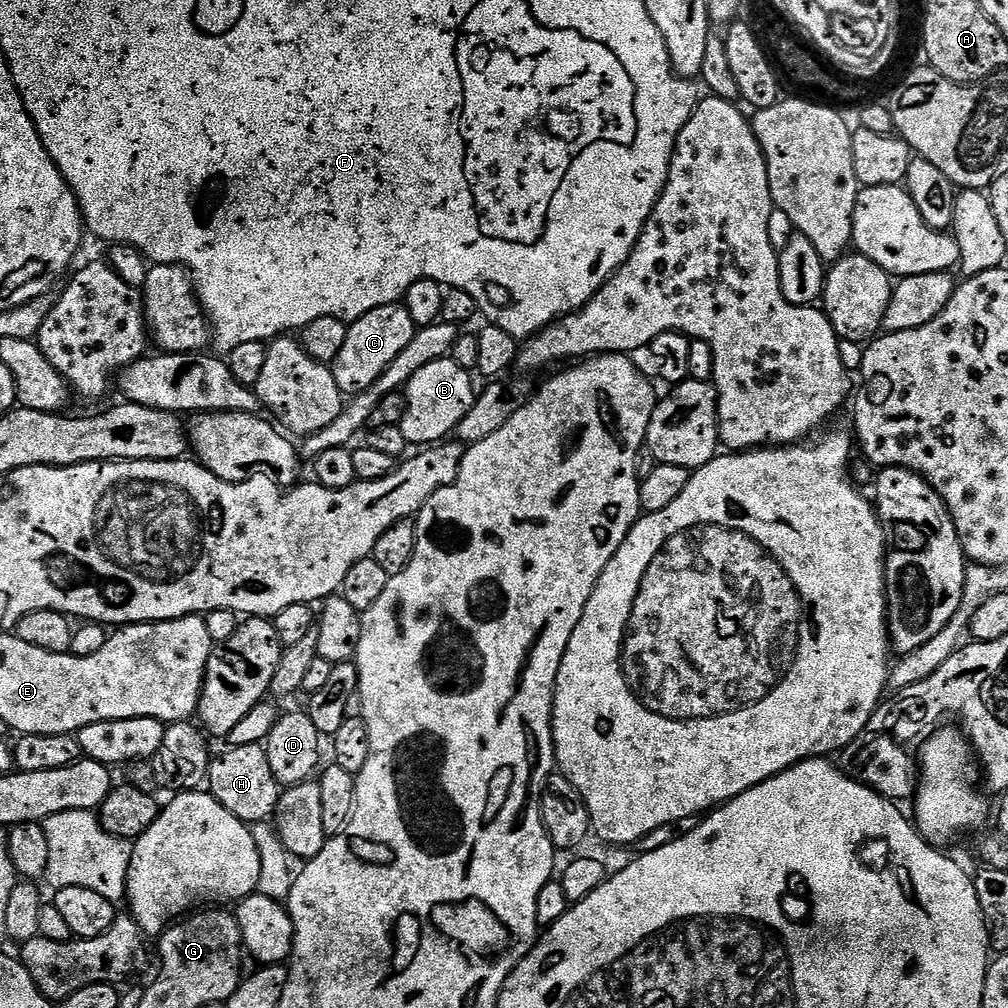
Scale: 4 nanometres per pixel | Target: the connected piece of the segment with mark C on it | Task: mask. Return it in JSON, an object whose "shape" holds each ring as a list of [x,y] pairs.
{"shape":[[[403,303],[378,306],[378,310],[370,310],[370,314],[351,321],[346,342],[342,345],[338,358],[334,358],[330,365],[334,382],[338,382],[338,390],[348,398],[361,396],[366,390],[370,390],[370,386],[374,386],[374,382],[378,382],[381,374],[388,369],[390,362],[394,362],[394,358],[398,358],[398,354],[406,350],[416,329],[414,318],[410,318],[410,310]]]}

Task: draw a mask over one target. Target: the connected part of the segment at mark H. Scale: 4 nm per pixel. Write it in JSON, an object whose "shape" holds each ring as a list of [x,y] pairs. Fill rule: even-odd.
{"shape":[[[258,743],[229,747],[227,751],[211,761],[206,779],[207,791],[218,802],[222,802],[222,806],[226,806],[230,814],[234,814],[249,826],[271,821],[279,806],[282,786],[274,778],[274,770],[270,770],[267,747]]]}

